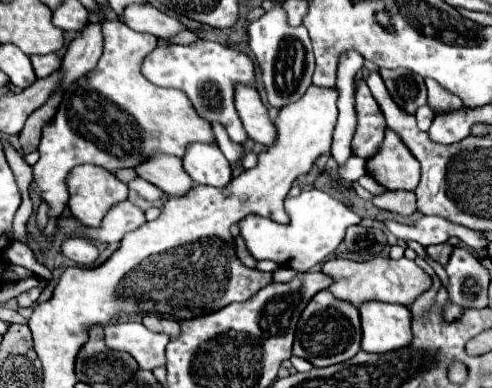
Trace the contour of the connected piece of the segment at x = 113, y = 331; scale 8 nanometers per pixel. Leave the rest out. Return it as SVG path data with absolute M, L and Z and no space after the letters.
M118 323L118 325L106 325L104 327L104 335L106 335L106 343L108 347L116 349L116 351L126 351L130 353L138 365L142 369L148 369L148 371L154 371L156 367L164 367L166 365L166 359L164 359L164 349L168 345L168 335L164 333L154 333L154 331L148 331L142 323Z

